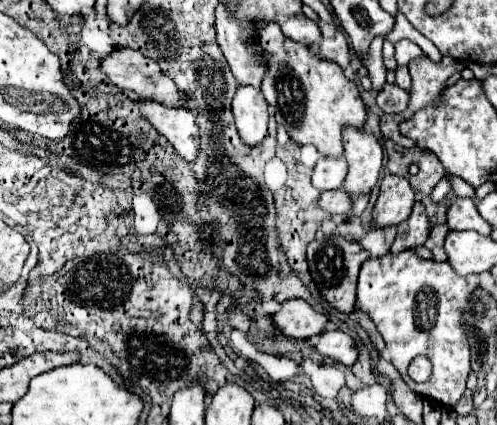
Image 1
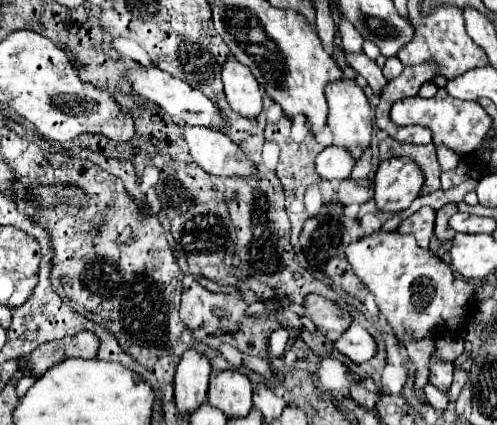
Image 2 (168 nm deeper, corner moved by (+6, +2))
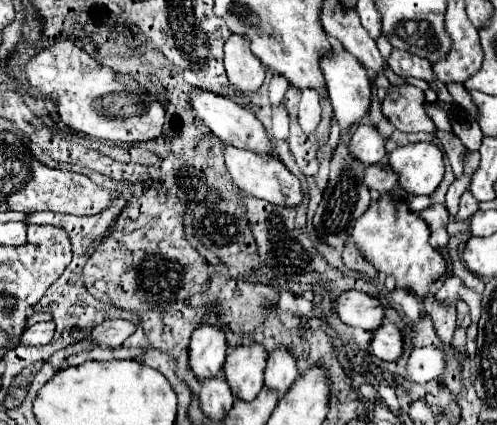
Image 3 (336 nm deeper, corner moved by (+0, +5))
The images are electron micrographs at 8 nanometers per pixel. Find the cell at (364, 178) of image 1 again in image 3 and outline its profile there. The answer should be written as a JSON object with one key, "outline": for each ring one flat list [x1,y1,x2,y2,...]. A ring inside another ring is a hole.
{"outline":[[342,51,342,53,334,53,332,57,324,57,320,61,320,69,326,77,326,87,328,87,328,95,334,107,334,117,338,121,338,125,342,129,350,129,354,125,358,125,370,111,370,101,372,101,372,83,370,77,366,73,366,69,362,67,362,63,358,63,358,59,354,59,350,53]]}

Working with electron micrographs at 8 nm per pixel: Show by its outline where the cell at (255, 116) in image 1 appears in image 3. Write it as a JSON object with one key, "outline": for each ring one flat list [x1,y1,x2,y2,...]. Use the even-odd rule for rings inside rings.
{"outline":[[230,35,224,45,224,67,228,81,240,93,254,93,264,83,264,67,252,55,250,43,238,35]]}

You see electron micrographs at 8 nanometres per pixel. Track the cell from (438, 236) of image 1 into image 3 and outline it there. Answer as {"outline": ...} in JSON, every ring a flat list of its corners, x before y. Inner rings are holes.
{"outline":[[466,191,466,193,460,197,460,209,458,209,458,213,454,215,454,221,464,221,464,219,468,219,476,209,478,209,478,201,474,199,474,195,472,195,470,191]]}

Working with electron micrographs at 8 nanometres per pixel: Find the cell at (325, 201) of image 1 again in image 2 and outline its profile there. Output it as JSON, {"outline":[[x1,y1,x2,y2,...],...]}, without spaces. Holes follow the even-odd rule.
{"outline":[[342,180,340,182,340,190,338,190,338,200,348,206,348,204,362,204,372,200,374,188,370,180]]}

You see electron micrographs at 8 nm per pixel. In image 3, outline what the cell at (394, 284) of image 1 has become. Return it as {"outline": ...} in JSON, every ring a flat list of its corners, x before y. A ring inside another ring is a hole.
{"outline":[[382,195,378,199,378,205,370,207,366,215,358,219,350,239,378,273,382,273,384,277,394,277,396,289,408,289,412,295,424,299,428,297,432,283,444,277,450,269,450,263,442,257,442,253,430,247,428,237,430,231,426,223,418,215,410,213,404,201]]}

